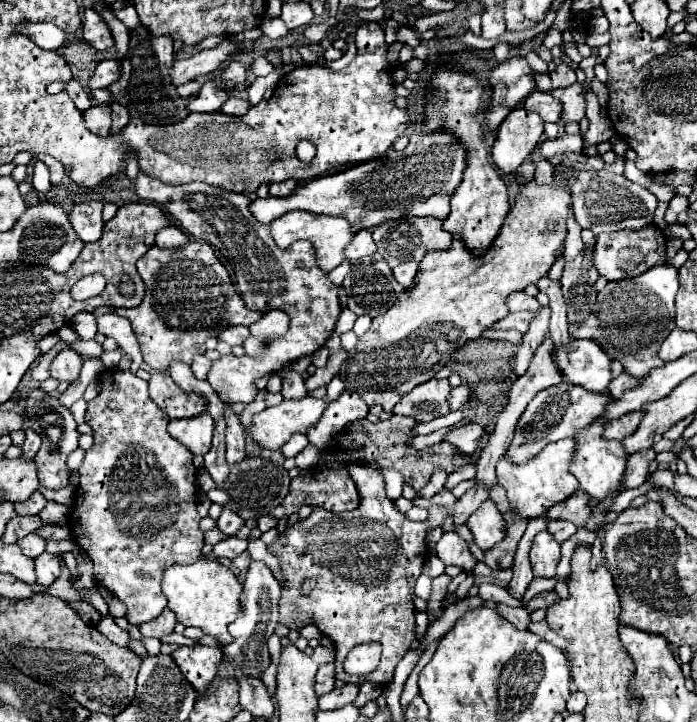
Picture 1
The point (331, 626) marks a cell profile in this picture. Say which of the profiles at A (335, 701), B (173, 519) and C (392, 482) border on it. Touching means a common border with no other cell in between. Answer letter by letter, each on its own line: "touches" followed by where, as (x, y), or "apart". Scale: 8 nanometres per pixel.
A: touches (353, 683)
B: apart
C: touches (384, 486)

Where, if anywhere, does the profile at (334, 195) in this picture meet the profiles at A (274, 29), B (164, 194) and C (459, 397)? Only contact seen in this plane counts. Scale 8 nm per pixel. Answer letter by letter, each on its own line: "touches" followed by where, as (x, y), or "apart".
A: apart
B: touches (255, 216)
C: apart

